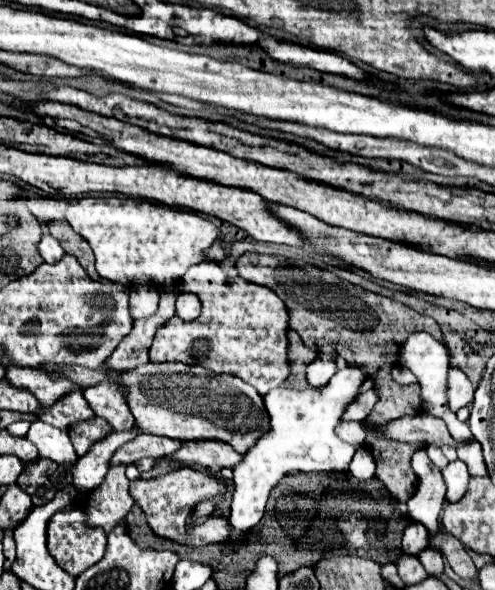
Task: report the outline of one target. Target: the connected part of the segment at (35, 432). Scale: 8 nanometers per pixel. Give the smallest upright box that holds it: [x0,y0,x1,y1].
[27,422,77,464]

